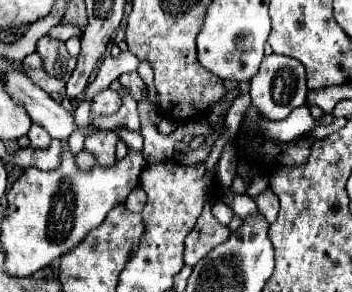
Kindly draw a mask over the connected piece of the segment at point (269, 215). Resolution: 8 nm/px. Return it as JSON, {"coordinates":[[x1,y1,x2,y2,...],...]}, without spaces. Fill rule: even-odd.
{"coordinates":[[264,191,264,193,262,193,262,195,258,195,254,201,256,201,256,205,258,205,260,213,266,217,266,221,268,221,268,223,272,223,272,221,276,221,276,219,278,219,280,201,278,201,278,197,276,197,272,191]]}

